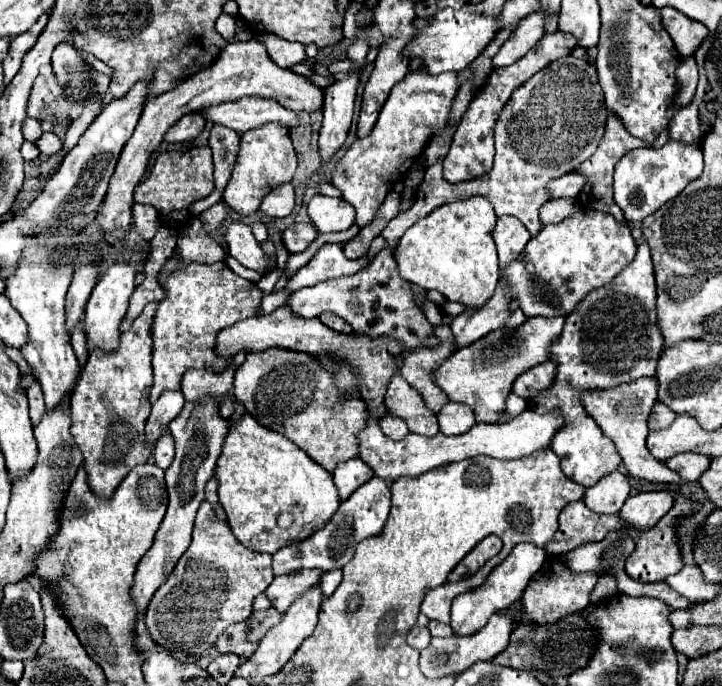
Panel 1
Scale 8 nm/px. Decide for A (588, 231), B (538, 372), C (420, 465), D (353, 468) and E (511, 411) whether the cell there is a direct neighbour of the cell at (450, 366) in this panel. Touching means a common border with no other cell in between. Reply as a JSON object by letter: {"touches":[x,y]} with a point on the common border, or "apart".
{"A":{"touches":[545,316]},"B":{"touches":[526,370]},"C":{"touches":[486,423]},"D":"apart","E":{"touches":[504,406]}}

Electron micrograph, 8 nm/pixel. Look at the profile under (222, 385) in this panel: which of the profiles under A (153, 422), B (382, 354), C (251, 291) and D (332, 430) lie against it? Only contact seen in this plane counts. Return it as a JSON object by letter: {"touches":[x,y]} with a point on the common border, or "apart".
{"A":{"touches":[182,395]},"B":{"touches":[240,352]},"C":{"touches":[203,367]},"D":{"touches":[235,370]}}

